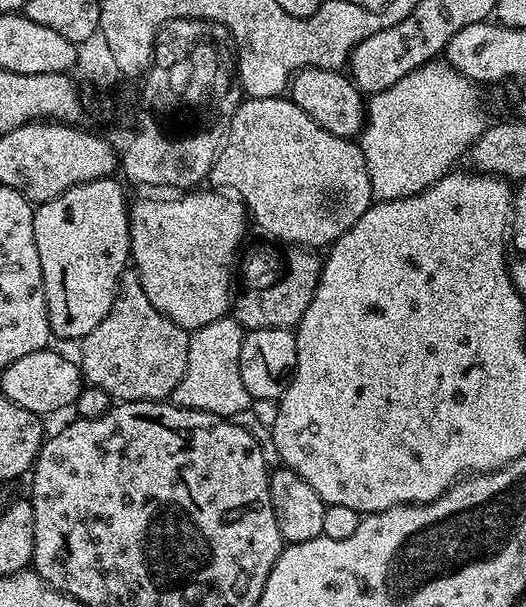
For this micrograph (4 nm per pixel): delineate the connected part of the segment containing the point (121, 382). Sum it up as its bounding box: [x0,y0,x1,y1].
[78,268,189,402]

